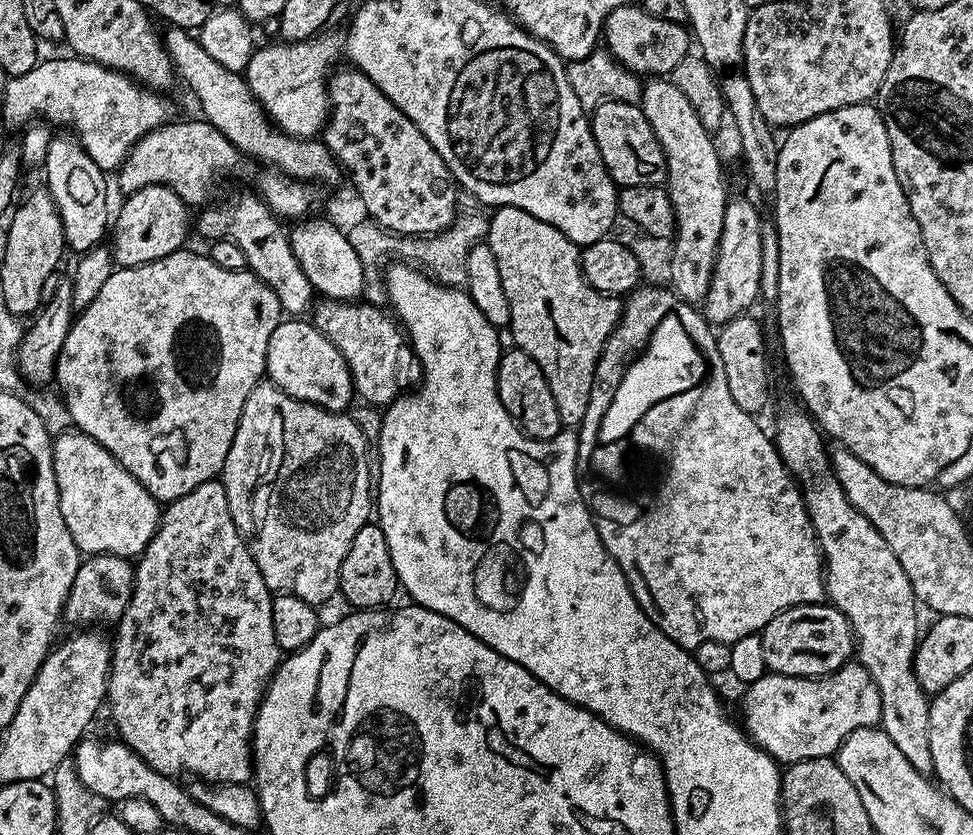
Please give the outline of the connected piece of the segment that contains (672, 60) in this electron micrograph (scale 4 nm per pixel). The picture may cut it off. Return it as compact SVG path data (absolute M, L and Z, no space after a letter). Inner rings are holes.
M632 2L618 6L604 19L602 40L608 43L606 51L617 64L644 78L667 77L690 52L690 32L683 23L672 24L663 17L654 17L643 7L635 8Z

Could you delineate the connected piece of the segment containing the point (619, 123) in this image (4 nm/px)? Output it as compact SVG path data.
M626 100L602 102L591 109L590 123L594 142L602 154L602 162L616 185L620 188L633 188L665 183L664 151L660 149L658 138L650 122L644 117L644 110L639 103Z

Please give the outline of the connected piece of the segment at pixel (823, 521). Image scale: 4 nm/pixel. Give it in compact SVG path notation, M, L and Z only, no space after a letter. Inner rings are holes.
M795 407L796 408L784 408L777 414L774 443L777 452L780 453L780 457L784 460L785 466L788 467L788 471L792 473L793 477L798 478L799 483L802 485L804 505L808 511L808 519L812 522L812 529L816 531L816 543L822 557L822 571L824 574L824 587L826 589L827 599L830 601L832 607L837 608L848 620L848 625L852 628L854 633L855 659L867 670L870 674L870 678L874 678L874 682L878 686L878 694L882 698L882 714L880 715L879 727L888 735L890 742L894 742L894 746L898 746L898 750L902 750L903 756L906 757L906 760L910 762L919 773L927 776L931 775L935 771L935 768L933 766L933 754L930 752L930 696L918 682L914 669L914 659L918 643L918 631L916 632L916 608L918 609L918 601L916 595L912 593L910 578L906 578L906 570L902 570L902 562L898 562L898 558L894 558L894 550L890 550L890 546L886 546L886 538L882 538L882 534L878 534L878 530L874 530L874 526L871 522L852 505L850 498L844 493L838 478L835 473L832 472L830 452L827 447L824 449L826 440L816 421L812 419L811 415L809 415L803 407Z

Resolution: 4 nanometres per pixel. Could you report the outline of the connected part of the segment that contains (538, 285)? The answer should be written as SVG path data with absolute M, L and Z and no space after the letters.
M500 206L491 213L489 234L486 239L494 258L498 261L498 274L502 278L502 290L506 290L506 302L510 302L511 343L521 348L546 374L550 394L554 394L554 406L558 406L558 418L568 430L579 429L582 418L586 418L586 402L590 402L590 390L594 382L596 364L604 349L604 343L620 321L622 300L618 296L606 296L594 290L580 269L581 249L566 234L562 234L550 222L526 214L526 210L514 206Z

